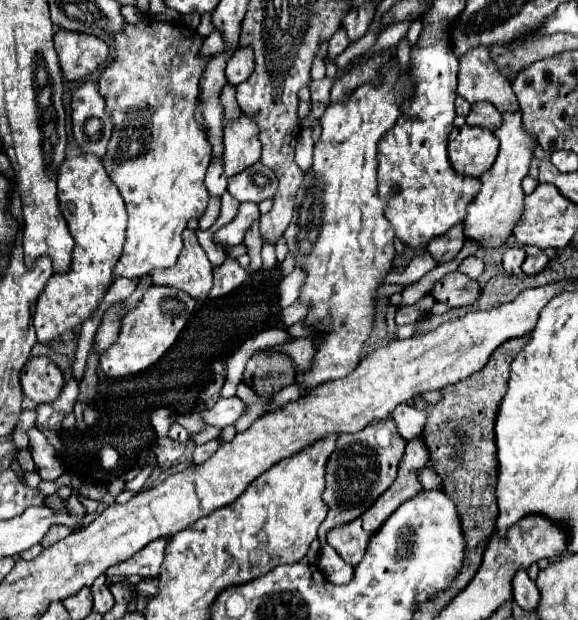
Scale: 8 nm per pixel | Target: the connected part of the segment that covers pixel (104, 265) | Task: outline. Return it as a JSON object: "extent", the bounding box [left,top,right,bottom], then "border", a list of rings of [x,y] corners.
{"extent":[33,155,127,345],"border":[[[79,155],[65,159],[65,163],[59,167],[57,187],[59,207],[69,225],[75,249],[69,273],[49,279],[45,291],[37,299],[33,325],[37,331],[37,341],[43,345],[63,335],[67,329],[77,329],[99,309],[105,293],[113,285],[113,269],[123,251],[127,227],[125,203],[117,187],[109,183],[99,157]]]}

